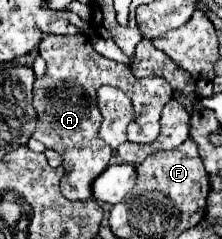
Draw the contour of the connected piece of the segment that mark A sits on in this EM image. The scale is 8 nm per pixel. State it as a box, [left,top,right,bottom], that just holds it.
[32,34,174,200]

